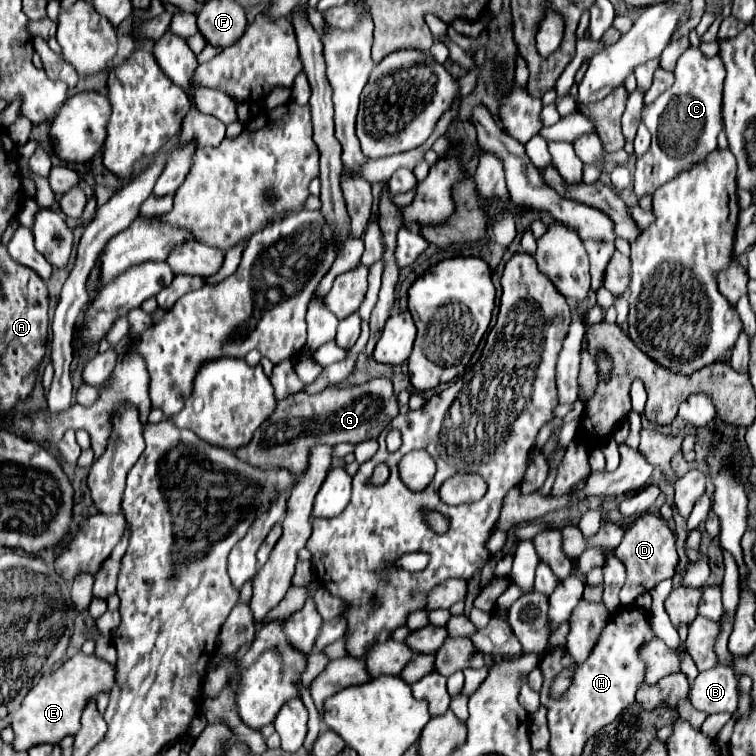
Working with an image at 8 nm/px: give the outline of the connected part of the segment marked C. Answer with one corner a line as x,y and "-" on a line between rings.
688,47
676,63
676,69
674,69
676,81
674,81
674,85
670,89
666,89
652,105
644,105
642,121
648,127
648,131
652,133
652,145
636,161
634,191
636,191
638,197
642,197
646,193
652,195
660,185
672,181
676,175
680,175
682,171
686,171
692,165
700,163
708,153
712,153
716,149
716,137
724,129
724,123
722,123
722,91
725,76
726,71
720,55
706,59
700,49

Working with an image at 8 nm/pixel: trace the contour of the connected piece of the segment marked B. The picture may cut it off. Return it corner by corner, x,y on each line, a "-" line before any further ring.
714,665
698,673
692,689
690,703
694,709
710,713
734,713
738,707
738,679
730,667

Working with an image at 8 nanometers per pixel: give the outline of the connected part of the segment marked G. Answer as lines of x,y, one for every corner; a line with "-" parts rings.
370,379
362,385
344,389
324,389
316,395
300,393
300,397
280,401
272,417
268,417
270,421
264,421
264,425
256,431
256,437
252,437
252,443
238,449
236,455
244,457
244,461
252,461
252,465
284,465
300,477
308,469
312,447
334,447
338,443
360,443
374,439
396,415
398,399
388,379

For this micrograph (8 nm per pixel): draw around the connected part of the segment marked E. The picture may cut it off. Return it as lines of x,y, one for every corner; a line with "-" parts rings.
72,655
50,677
42,677
38,685
24,697
22,707
10,717
10,725
16,733
14,749
26,751
40,743
60,743
66,735
76,735
80,731
82,713
88,707
88,701
100,693
110,693
114,683
116,665
96,655

